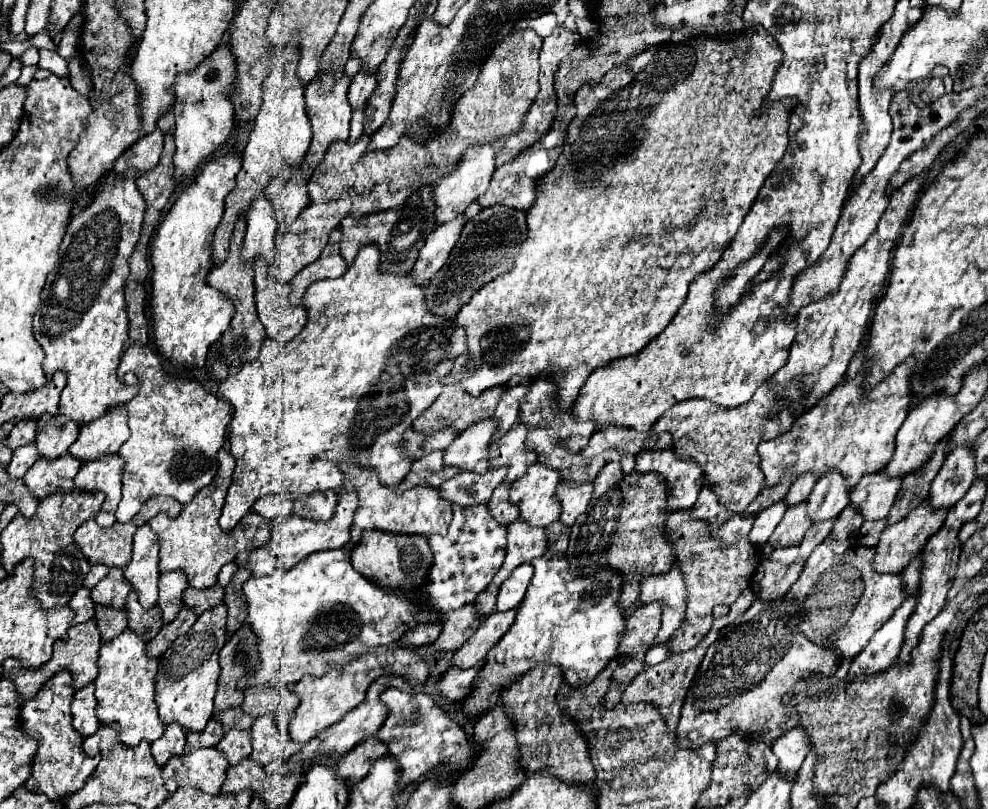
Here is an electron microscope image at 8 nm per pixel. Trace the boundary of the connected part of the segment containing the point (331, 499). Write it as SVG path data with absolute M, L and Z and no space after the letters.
M333 489L327 491L315 491L311 495L303 495L299 499L289 501L291 503L291 513L299 513L297 507L301 507L301 515L309 519L325 519L335 513L335 501L337 493Z

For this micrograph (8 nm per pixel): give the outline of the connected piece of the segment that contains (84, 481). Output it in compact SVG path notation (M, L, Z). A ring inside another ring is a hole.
M115 453L113 457L103 455L95 461L87 461L75 477L77 489L99 489L105 493L105 501L95 519L101 527L109 527L115 523L115 509L121 501L123 467L125 459L119 453Z

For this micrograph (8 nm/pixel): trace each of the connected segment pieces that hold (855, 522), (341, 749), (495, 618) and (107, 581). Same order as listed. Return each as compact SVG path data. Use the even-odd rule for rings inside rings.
M847 505L841 511L841 515L839 515L839 519L837 519L835 527L833 527L833 535L839 541L847 541L849 537L853 537L859 531L861 525L863 525L863 513L857 507Z
M395 675L379 677L379 681L371 683L371 687L367 689L367 697L365 697L363 703L359 703L355 709L351 709L341 721L337 721L335 725L331 725L329 729L325 729L323 733L319 733L317 737L313 737L309 743L305 743L305 745L301 747L301 751L291 757L291 761L307 761L307 765L311 765L311 761L319 761L321 753L339 753L339 757L341 757L341 755L345 755L347 751L351 751L351 747L355 747L359 741L367 739L369 735L375 735L375 733L379 731L379 727L383 725L383 721L387 719L387 709L385 709L385 703L379 699L379 695L381 695L381 693L385 691L385 687L389 687L391 683L393 683L395 687L403 687L403 689L407 687L407 689L409 689L409 683L407 683L405 679L401 679L401 677L395 677Z
M517 609L511 611L493 611L487 621L463 643L461 649L455 651L453 665L475 665L483 661L489 653L489 649L505 635L505 631L513 625L517 615Z
M111 569L107 577L103 577L93 589L91 597L95 603L105 603L109 607L123 607L125 599L131 591L131 583L123 577L123 569Z

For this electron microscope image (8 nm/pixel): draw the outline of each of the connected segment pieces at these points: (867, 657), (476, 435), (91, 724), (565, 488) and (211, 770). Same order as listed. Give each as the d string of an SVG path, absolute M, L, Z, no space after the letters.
M919 589L915 593L911 593L899 605L899 609L891 615L889 621L883 623L881 629L875 631L875 635L871 637L867 647L851 663L847 681L851 681L857 675L869 675L869 673L875 673L875 671L883 671L899 657L901 645L903 645L905 625L907 625L911 613L915 611L917 597L919 597Z
M487 417L467 427L445 451L445 465L457 465L463 471L485 473L489 469L489 445L497 433L499 423Z
M89 683L87 687L83 687L75 693L75 701L71 705L75 729L79 729L79 733L83 733L83 737L89 737L99 729L99 717L95 715L95 707L97 707L95 685Z
M567 479L561 481L559 483L559 499L563 501L561 521L565 525L573 525L575 519L587 507L591 495L593 495L593 481L585 481L585 483L573 483Z
M201 747L189 755L173 755L163 767L163 777L179 781L179 787L197 785L205 793L219 793L225 783L229 761L217 747Z

